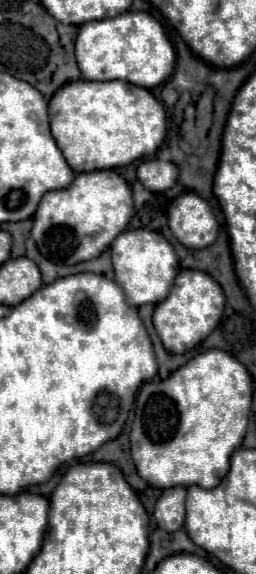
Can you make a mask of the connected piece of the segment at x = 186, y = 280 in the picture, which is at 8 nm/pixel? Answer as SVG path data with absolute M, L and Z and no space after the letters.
M181 269L179 275L175 277L175 283L167 299L155 305L153 325L169 353L185 353L199 345L215 329L219 317L223 315L223 307L225 307L223 289L209 273L197 269Z

